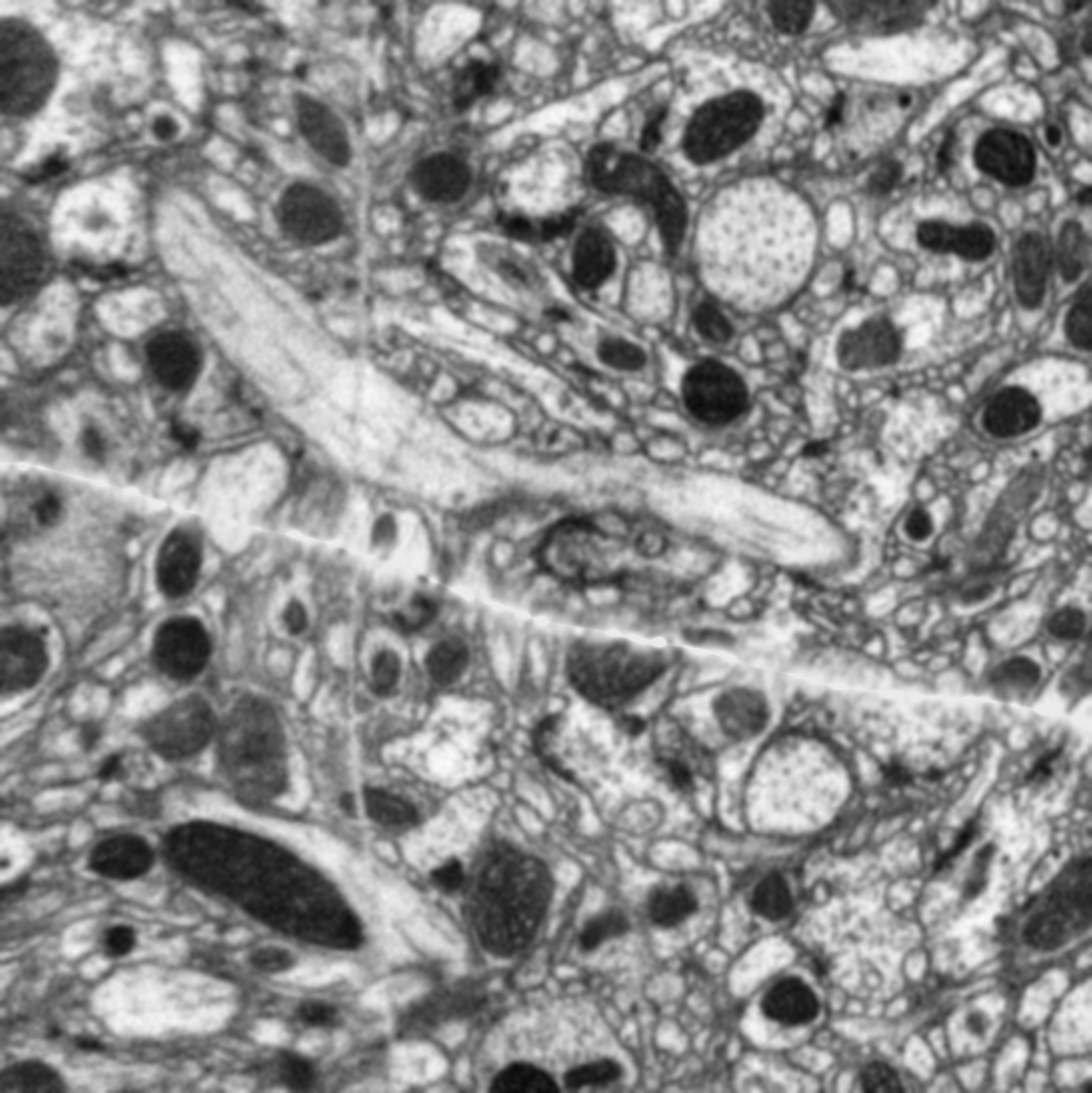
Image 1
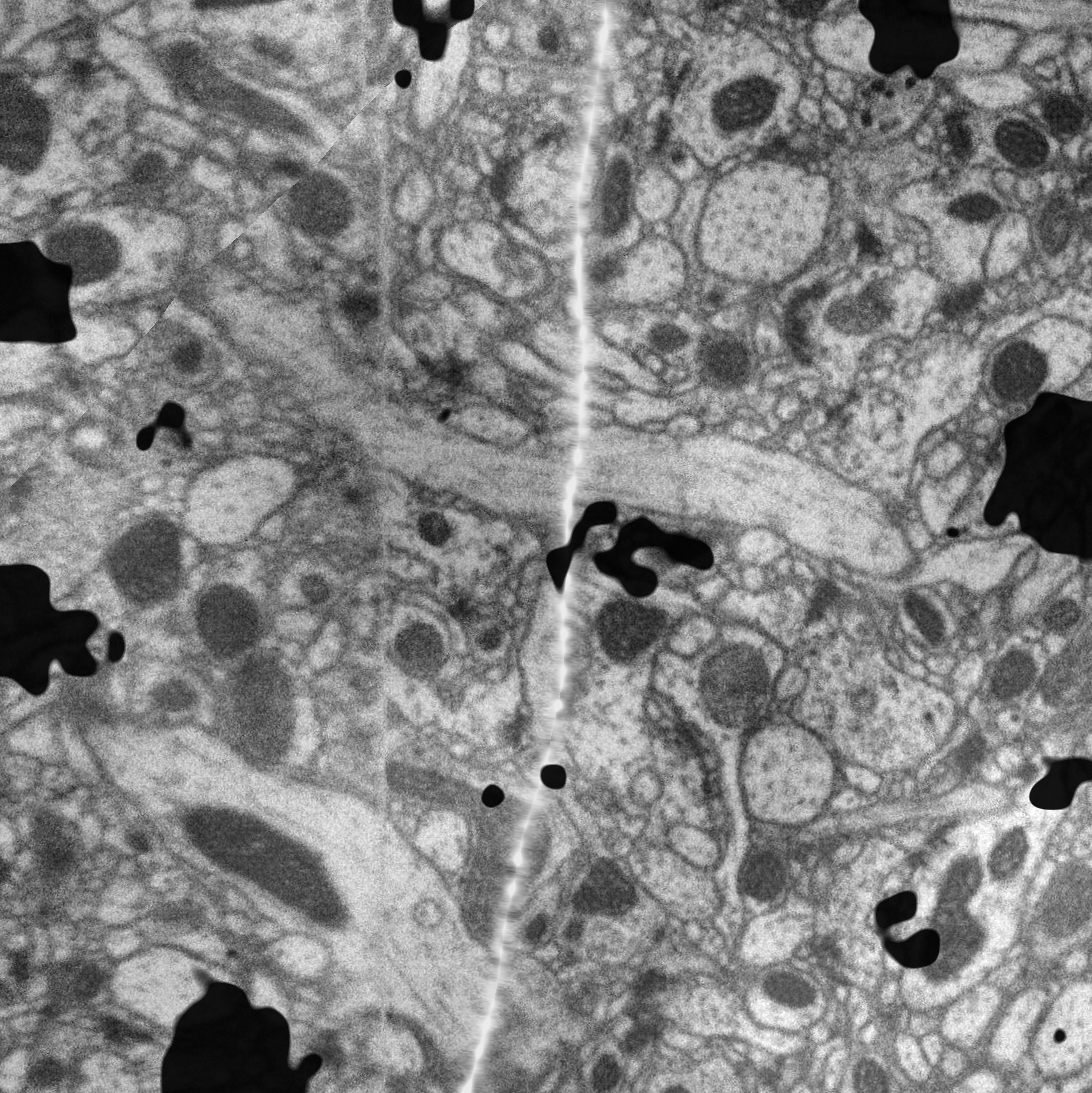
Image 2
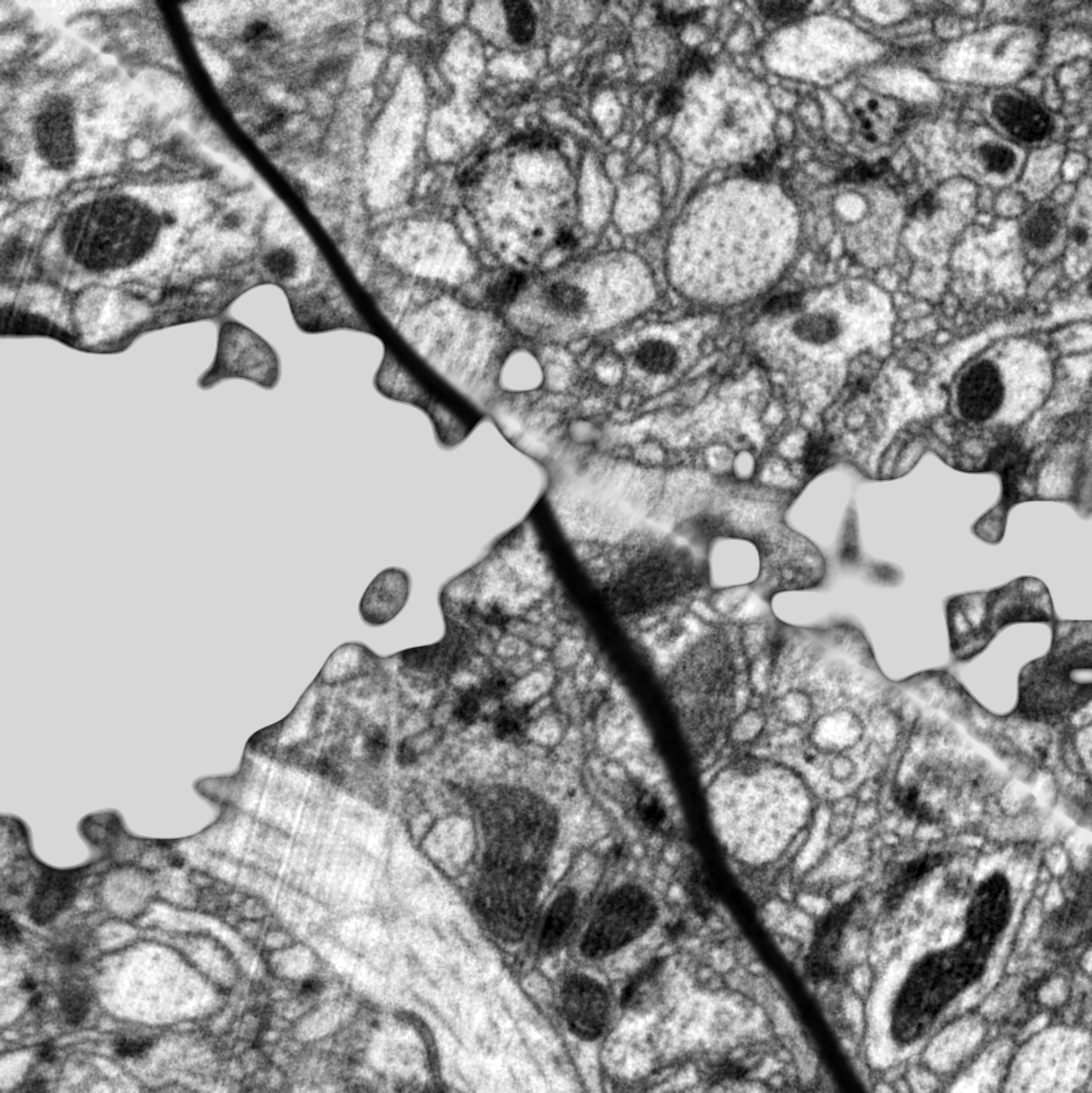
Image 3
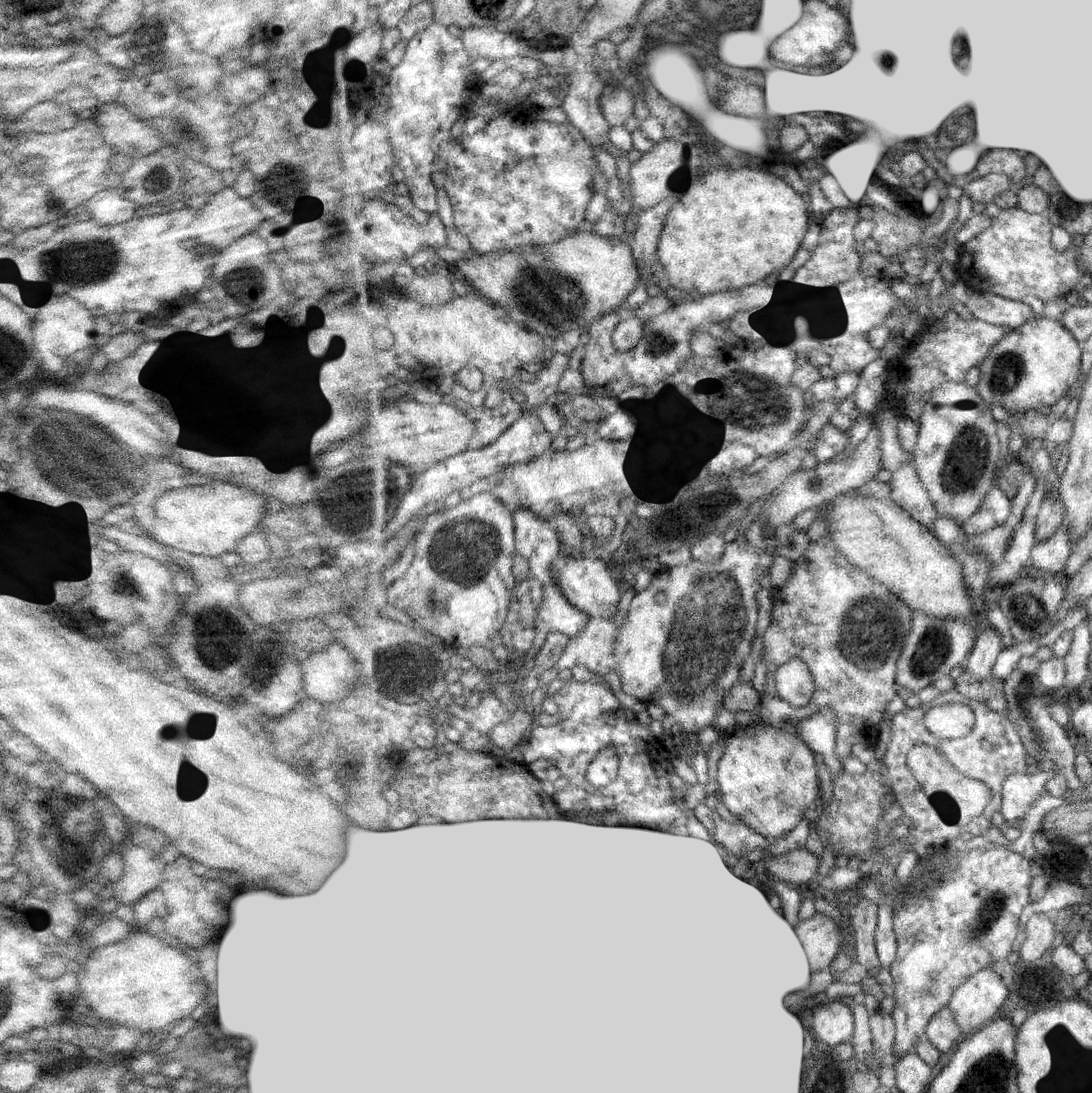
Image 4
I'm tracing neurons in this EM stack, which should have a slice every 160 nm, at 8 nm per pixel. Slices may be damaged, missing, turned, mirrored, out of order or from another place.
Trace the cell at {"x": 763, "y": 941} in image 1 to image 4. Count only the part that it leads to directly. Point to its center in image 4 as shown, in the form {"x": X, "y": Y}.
{"x": 813, "y": 946}

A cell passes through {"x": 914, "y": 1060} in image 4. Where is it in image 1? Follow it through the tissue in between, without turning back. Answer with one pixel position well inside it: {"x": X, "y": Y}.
{"x": 919, "y": 1058}

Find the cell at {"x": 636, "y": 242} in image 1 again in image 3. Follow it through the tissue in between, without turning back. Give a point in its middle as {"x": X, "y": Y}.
{"x": 639, "y": 206}

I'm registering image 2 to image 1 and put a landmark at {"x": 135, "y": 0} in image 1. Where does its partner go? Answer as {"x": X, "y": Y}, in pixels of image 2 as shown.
{"x": 126, "y": 41}

